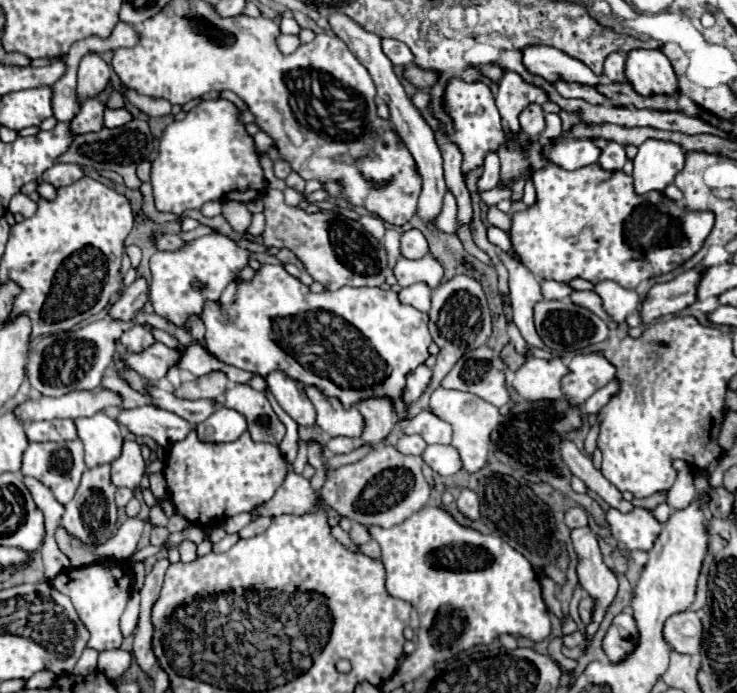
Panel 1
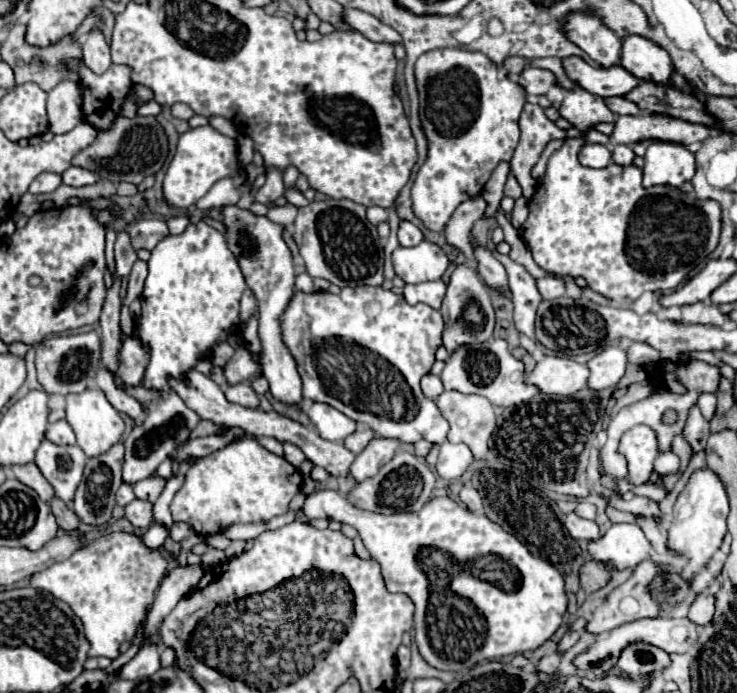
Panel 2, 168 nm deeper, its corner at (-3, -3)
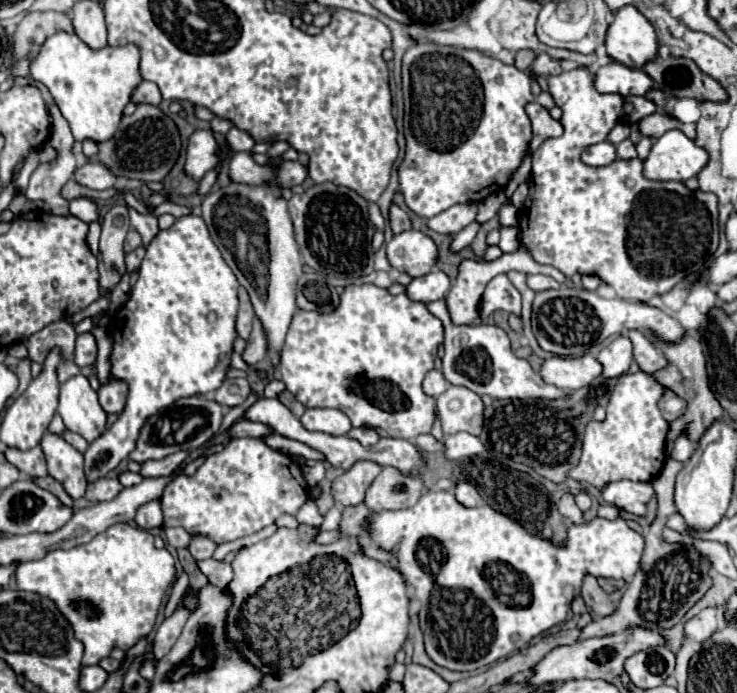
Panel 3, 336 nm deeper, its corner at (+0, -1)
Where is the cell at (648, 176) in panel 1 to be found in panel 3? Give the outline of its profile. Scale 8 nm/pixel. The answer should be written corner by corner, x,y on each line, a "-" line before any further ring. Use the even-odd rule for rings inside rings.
678,129
664,133
644,161
644,177
656,181
686,181
708,163
706,149
698,147

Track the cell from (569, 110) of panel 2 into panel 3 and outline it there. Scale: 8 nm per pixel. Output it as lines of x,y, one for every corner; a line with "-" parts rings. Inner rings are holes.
576,67
572,71
562,71
560,75
556,77
548,77
548,91
550,95
554,97
556,105
562,109
562,119
560,123
564,125
564,133
556,139
546,139
540,149
536,149
534,157
532,157
532,177
528,181
528,187
530,187
530,193
520,209
520,219
518,219
518,227
520,227
520,245
526,247
526,251
532,255
532,259
540,265
552,265
556,267
558,271
562,271
568,279
576,273
580,275
598,275
602,279
602,283
608,283
614,287
616,295
622,297
622,299
628,299
628,301
648,301
650,297
654,295
662,295
662,293
668,293
674,285
678,285
684,277
688,277
690,273
698,273
706,261
714,255
716,247
718,247
718,207
716,207
716,195
714,193
704,193
704,191
692,191
688,189
682,181
650,181
642,175
642,161
640,159
616,159
614,163
606,165
606,167
590,167
590,165
584,165
580,155
586,147
594,145
594,143
600,143
608,137
610,129
622,119
622,105
624,105
624,95
618,95
618,93
610,93
610,95
604,95
604,93
598,93
596,87
594,87
594,79
596,75
586,69
586,67

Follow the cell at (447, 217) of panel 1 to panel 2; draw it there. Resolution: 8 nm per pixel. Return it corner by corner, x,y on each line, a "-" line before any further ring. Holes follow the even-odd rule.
435,49
419,57
415,63
415,77
419,89
419,117
423,131
429,139
429,157
419,169
413,187
411,201
413,213
431,231
443,231
453,211
469,197
483,191
491,171
497,163
509,161
519,141
519,115
527,101
523,87
509,77
499,79
499,69
483,53
471,53
465,49

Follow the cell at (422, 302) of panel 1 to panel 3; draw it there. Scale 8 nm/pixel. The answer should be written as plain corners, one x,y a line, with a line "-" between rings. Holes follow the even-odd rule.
430,271
424,277
416,277
408,287
406,293
412,301
422,301
422,303
430,303
430,301
438,301
444,299
446,293
450,289
450,279
444,271

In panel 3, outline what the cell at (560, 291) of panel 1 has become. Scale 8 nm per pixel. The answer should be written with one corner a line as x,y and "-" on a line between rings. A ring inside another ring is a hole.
528,275
528,279
526,279
526,285
532,289
532,291
546,291
546,289
558,289
560,287
560,283
558,281
554,281
552,277
548,277
548,275

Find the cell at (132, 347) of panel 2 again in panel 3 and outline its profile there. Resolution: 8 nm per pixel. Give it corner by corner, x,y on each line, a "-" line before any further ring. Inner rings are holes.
110,379
108,385
102,385
98,391
100,405
106,413
120,415
126,403
126,383
120,379

